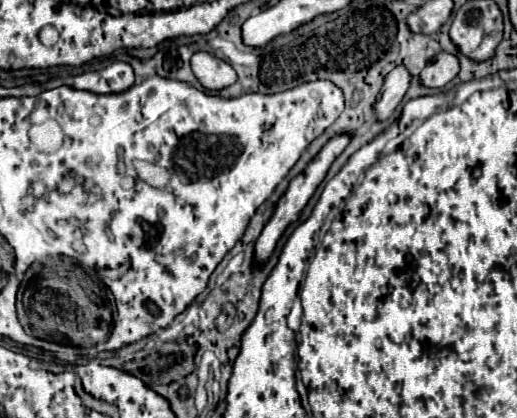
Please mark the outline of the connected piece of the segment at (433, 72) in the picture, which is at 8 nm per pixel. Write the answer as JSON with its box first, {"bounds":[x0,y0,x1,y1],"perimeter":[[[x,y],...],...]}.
{"bounds":[421,51,459,87],"perimeter":[[[447,51],[437,53],[429,65],[421,71],[421,83],[425,87],[445,87],[459,73],[459,59]]]}

